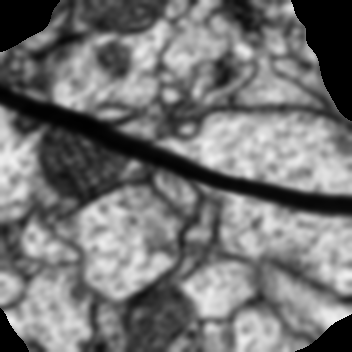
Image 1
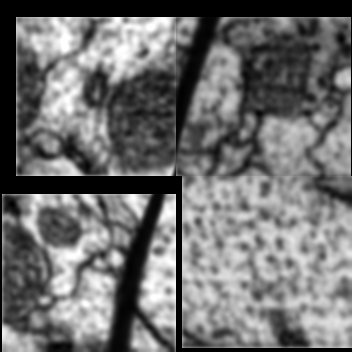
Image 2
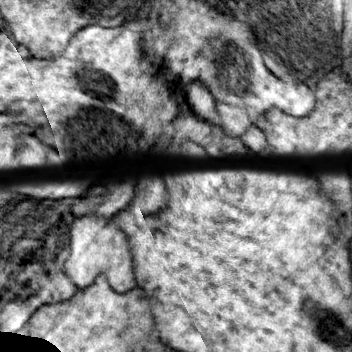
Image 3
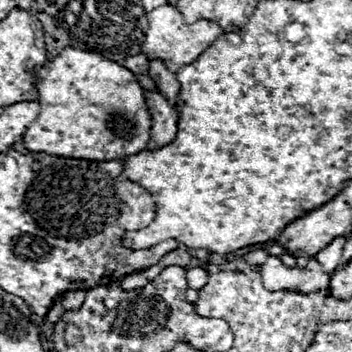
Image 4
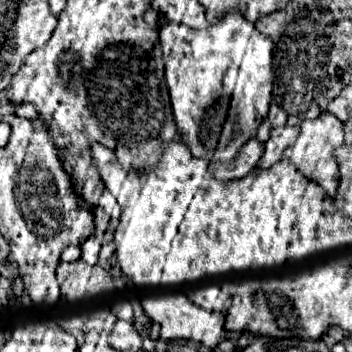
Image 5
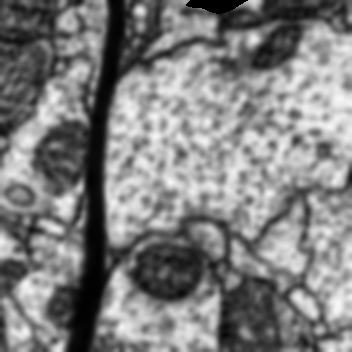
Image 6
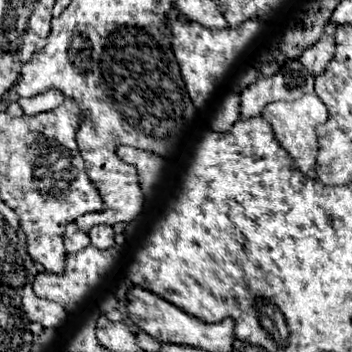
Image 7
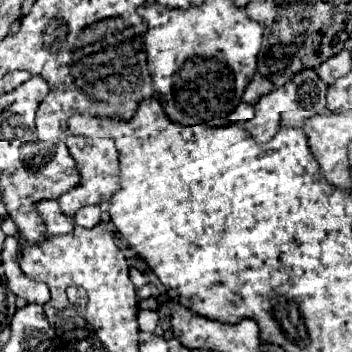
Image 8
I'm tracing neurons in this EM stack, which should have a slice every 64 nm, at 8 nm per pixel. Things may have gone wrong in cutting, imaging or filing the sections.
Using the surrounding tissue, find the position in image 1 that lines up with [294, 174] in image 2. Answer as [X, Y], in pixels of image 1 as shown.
[245, 276]

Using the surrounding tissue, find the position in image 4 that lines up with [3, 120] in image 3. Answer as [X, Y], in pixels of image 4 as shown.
[4, 148]

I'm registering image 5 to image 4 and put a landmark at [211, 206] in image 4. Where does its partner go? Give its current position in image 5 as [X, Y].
[163, 237]

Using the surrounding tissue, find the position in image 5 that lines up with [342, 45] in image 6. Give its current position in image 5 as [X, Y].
[334, 308]

